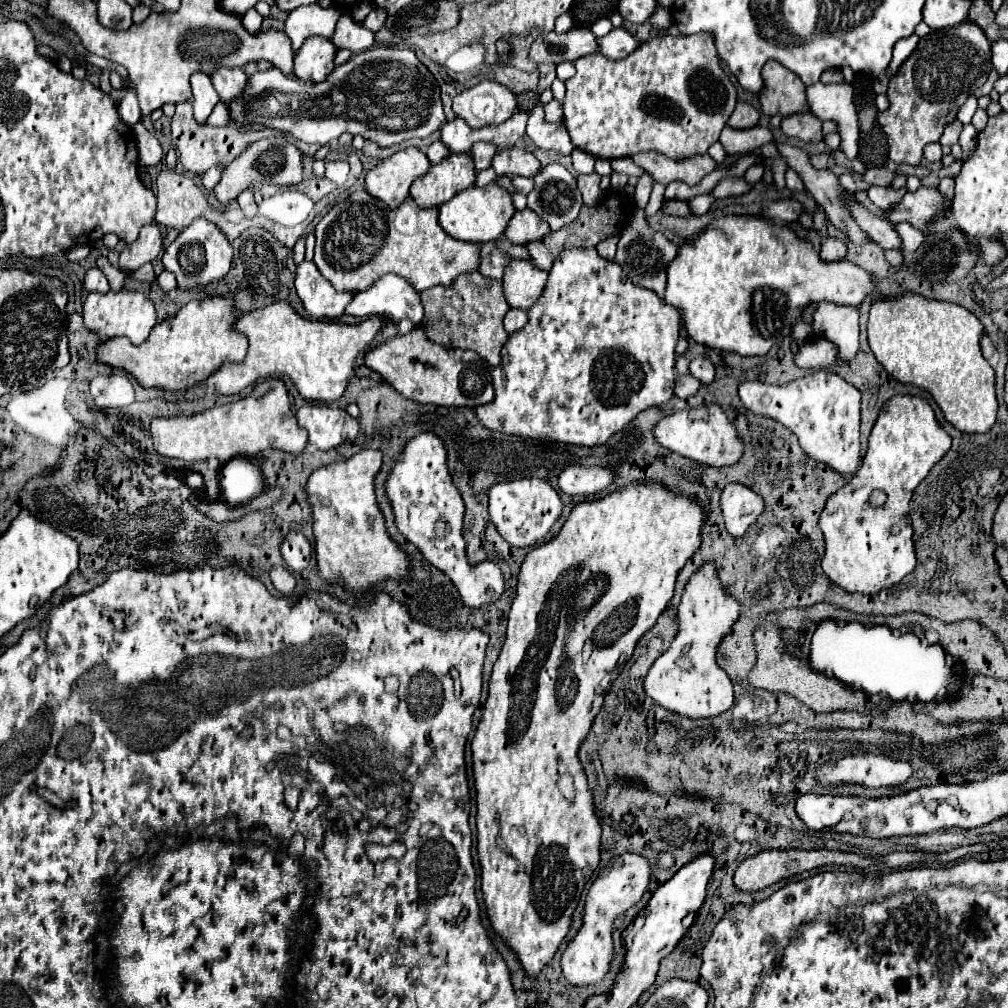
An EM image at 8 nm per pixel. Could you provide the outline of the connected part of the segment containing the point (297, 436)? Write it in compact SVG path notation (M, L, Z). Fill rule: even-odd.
M265 379L253 389L253 395L213 407L205 413L191 417L153 419L151 437L159 455L183 461L207 461L209 457L215 457L219 463L227 463L233 457L255 457L267 449L299 455L307 447L305 429L297 425L287 387L281 379Z

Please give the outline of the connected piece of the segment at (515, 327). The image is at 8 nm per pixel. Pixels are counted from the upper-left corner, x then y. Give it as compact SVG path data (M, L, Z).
M511 309L507 315L505 315L505 331L509 335L521 331L527 323L527 313L525 311L517 311L517 309Z

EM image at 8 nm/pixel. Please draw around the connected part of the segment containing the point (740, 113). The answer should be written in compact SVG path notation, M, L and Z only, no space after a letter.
M737 103L727 125L733 129L749 129L749 127L757 127L757 121L759 121L759 113L753 105Z

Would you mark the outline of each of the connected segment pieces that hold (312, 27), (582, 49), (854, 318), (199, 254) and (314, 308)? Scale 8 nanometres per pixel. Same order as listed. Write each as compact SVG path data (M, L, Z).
M317 3L291 11L285 21L285 33L293 41L293 53L297 53L309 37L317 35L317 37L333 39L337 21L339 21L339 9L335 7L323 9Z
M575 25L567 33L557 35L555 31L537 37L537 41L531 45L529 57L541 65L541 63L563 63L563 61L577 61L579 57L595 55L599 53L597 37L589 27Z
M821 303L813 315L813 331L821 337L829 337L841 351L839 361L853 359L859 351L859 313L851 307L837 307L833 303Z
M195 219L179 237L165 249L161 257L163 265L167 271L171 271L177 277L179 289L191 289L195 285L205 285L211 281L219 281L229 273L231 261L233 261L233 249L227 237L219 231L217 225L205 221L205 219Z
M303 261L301 265L297 265L295 289L305 305L305 311L315 319L341 317L345 313L345 307L353 299L351 293L335 291L311 261Z

